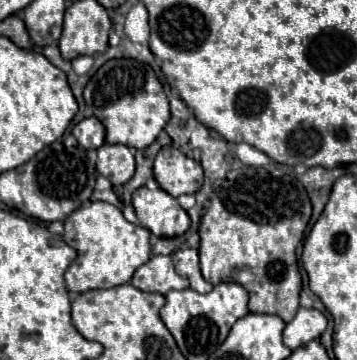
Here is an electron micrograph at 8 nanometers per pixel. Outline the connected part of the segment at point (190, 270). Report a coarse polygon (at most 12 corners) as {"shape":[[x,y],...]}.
{"shape":[[180,248],[172,254],[178,274],[196,292],[210,292],[202,278],[198,252]]}

